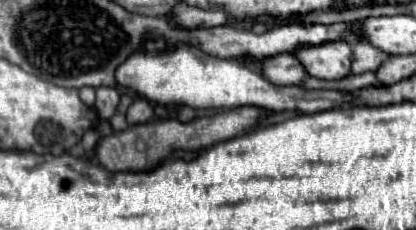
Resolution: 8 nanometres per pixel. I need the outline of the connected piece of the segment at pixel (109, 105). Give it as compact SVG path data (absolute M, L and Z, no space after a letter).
M98 87L96 89L96 113L100 119L110 119L116 113L120 103L120 95L114 87Z

